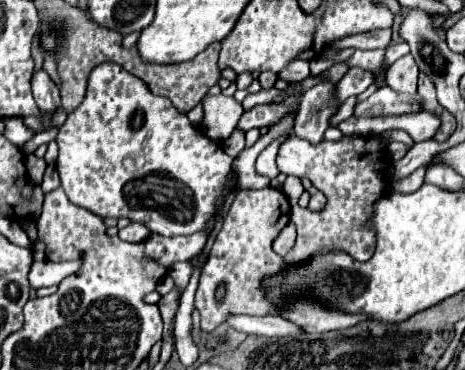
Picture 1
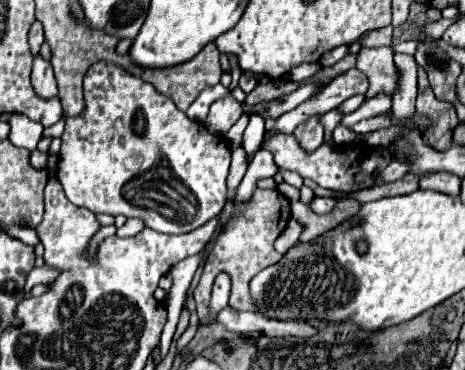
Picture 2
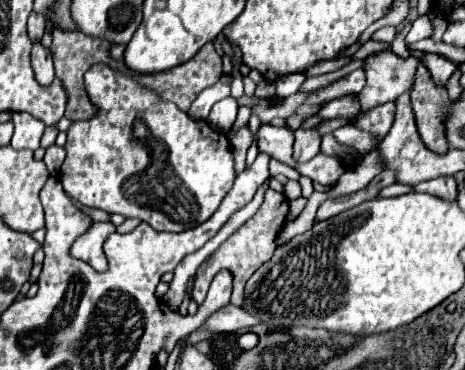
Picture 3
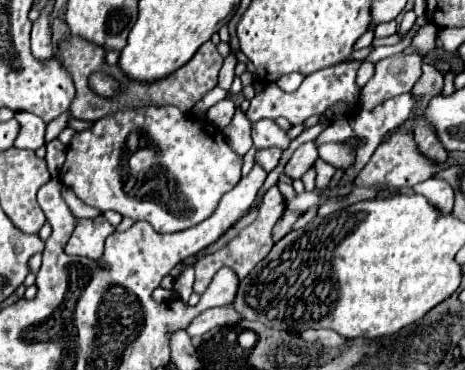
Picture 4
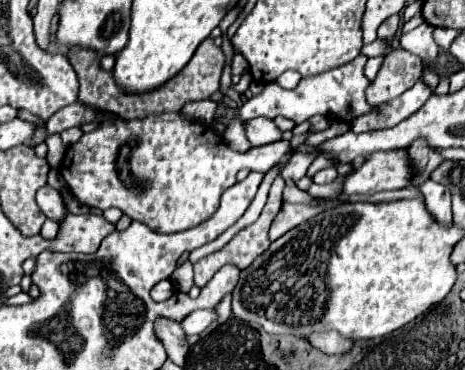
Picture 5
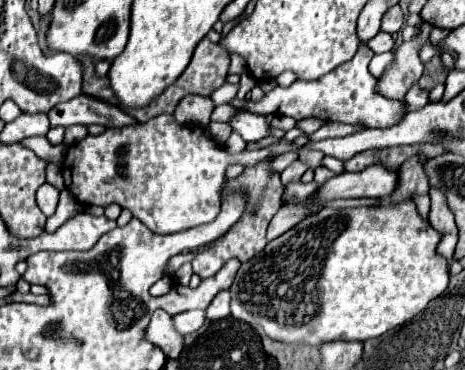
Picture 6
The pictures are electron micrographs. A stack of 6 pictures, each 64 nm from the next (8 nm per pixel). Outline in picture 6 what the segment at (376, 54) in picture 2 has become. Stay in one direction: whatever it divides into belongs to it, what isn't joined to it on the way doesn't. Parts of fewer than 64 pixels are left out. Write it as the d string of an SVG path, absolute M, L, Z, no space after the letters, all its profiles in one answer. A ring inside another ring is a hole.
M426 22L420 24L420 36L400 44L394 50L394 62L384 70L384 74L378 78L376 92L382 96L388 96L392 100L402 100L404 94L416 84L422 76L424 64L418 58L418 50L424 42L430 38L430 26Z

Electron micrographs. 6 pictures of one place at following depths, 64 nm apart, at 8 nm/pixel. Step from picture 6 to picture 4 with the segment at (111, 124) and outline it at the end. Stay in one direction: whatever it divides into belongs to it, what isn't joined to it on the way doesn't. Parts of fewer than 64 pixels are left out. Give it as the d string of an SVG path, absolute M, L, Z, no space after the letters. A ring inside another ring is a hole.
M64 112L60 118L52 120L52 122L46 126L46 142L48 142L48 140L54 140L54 138L64 130L66 120L70 120L70 114L68 114L68 112Z

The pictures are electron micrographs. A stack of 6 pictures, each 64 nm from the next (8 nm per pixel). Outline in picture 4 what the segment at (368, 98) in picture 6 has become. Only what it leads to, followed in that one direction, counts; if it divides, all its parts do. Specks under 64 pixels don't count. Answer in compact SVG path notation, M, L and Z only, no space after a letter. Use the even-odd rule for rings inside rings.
M348 62L348 64L338 64L332 68L322 68L320 72L306 76L304 82L300 84L300 88L292 94L286 94L276 84L270 84L250 100L246 118L250 122L256 122L262 118L276 120L276 118L284 117L294 126L294 124L302 124L306 118L310 118L314 114L322 114L328 106L332 106L338 100L346 100L350 106L356 106L358 98L360 98L360 88L354 82L358 66L360 66L360 62Z

